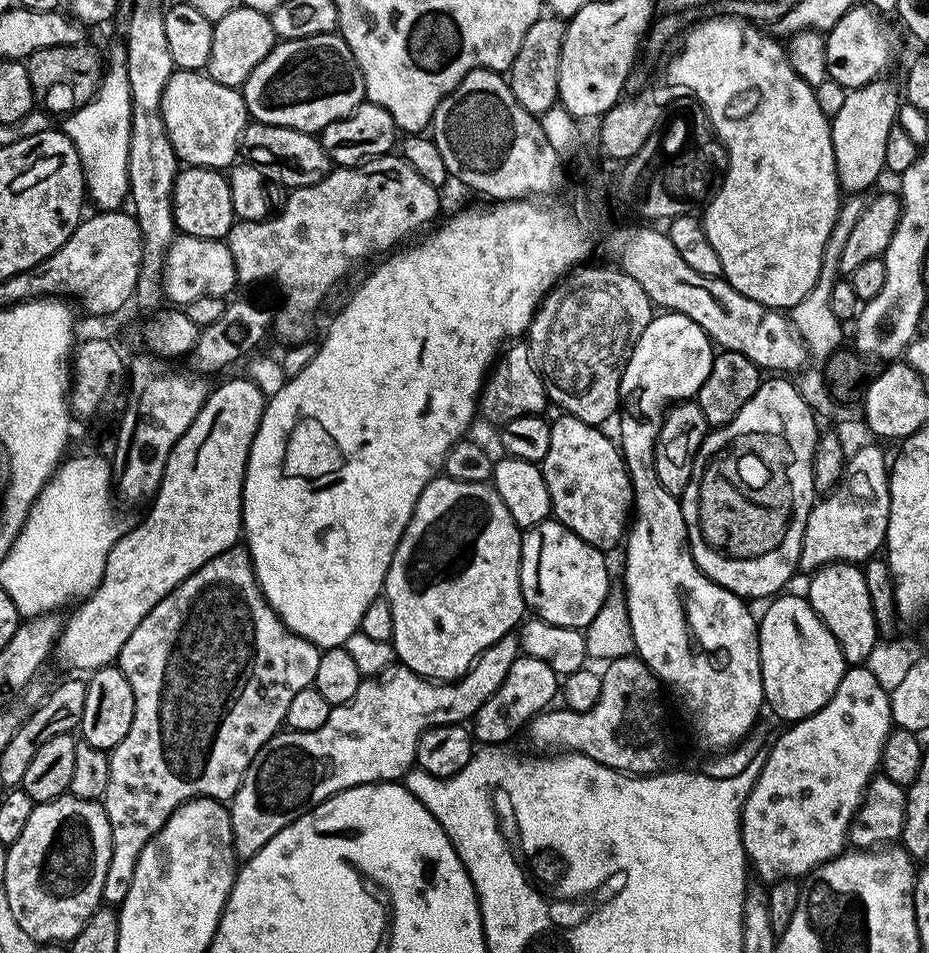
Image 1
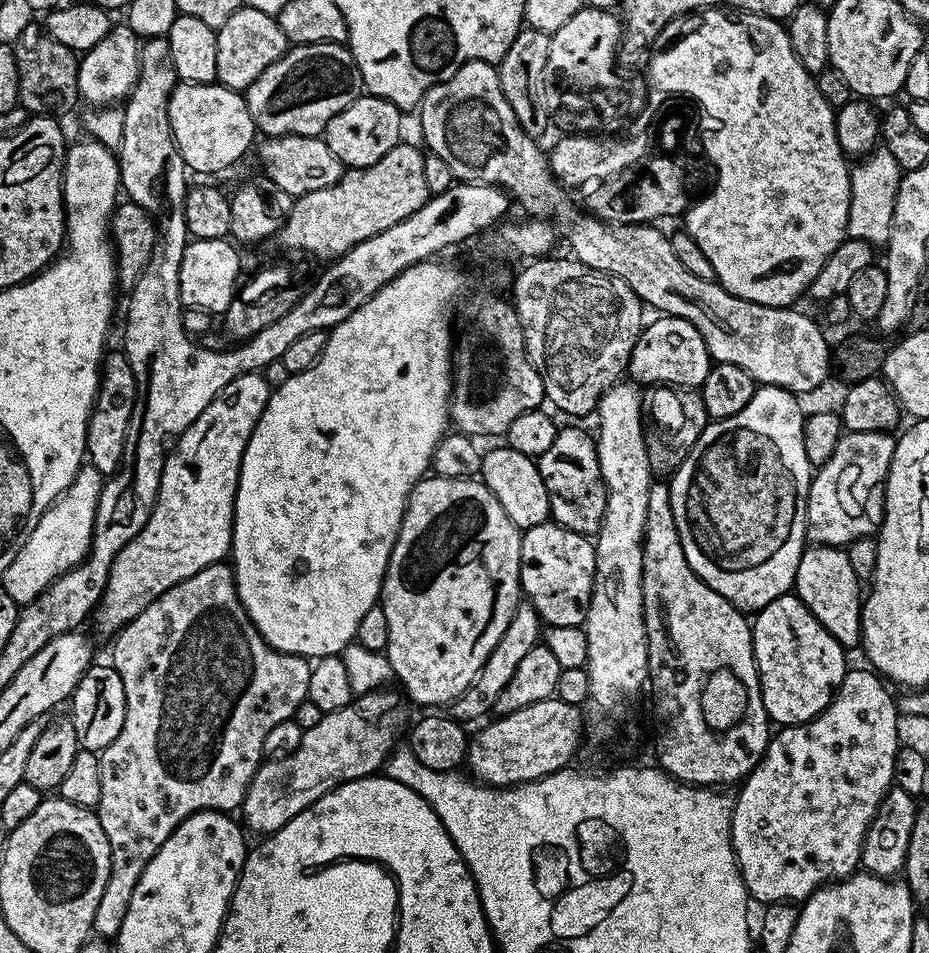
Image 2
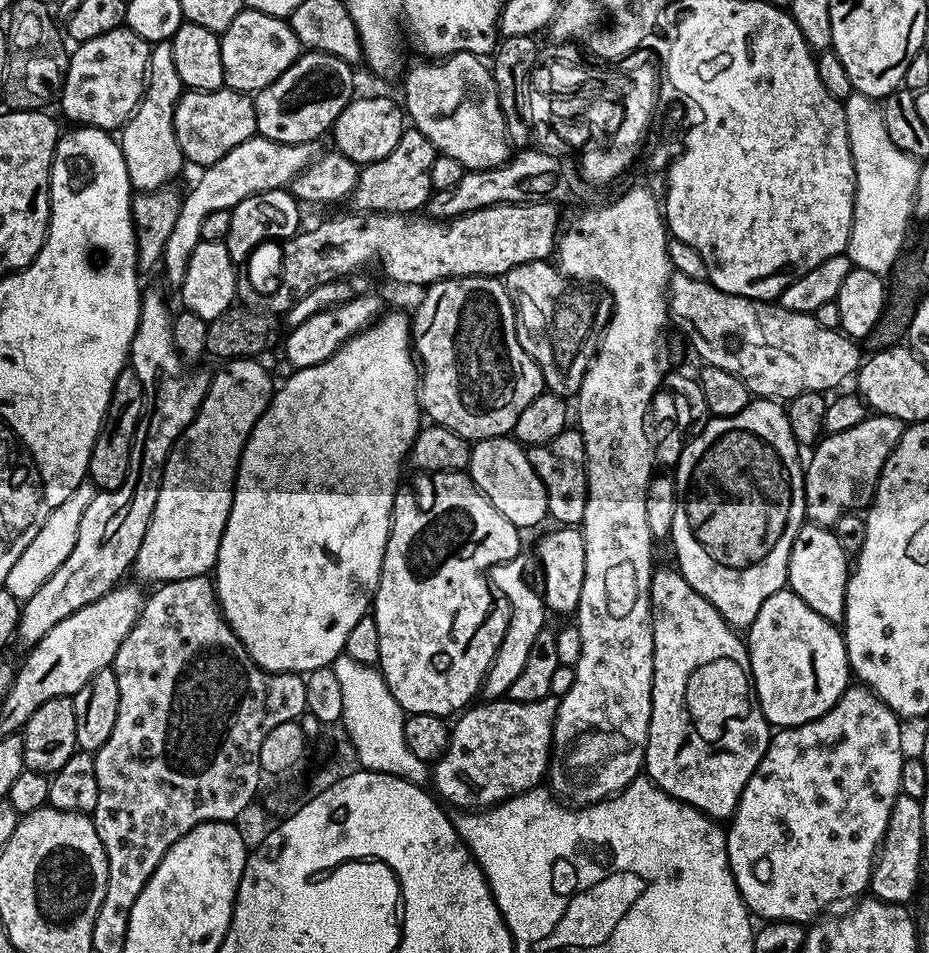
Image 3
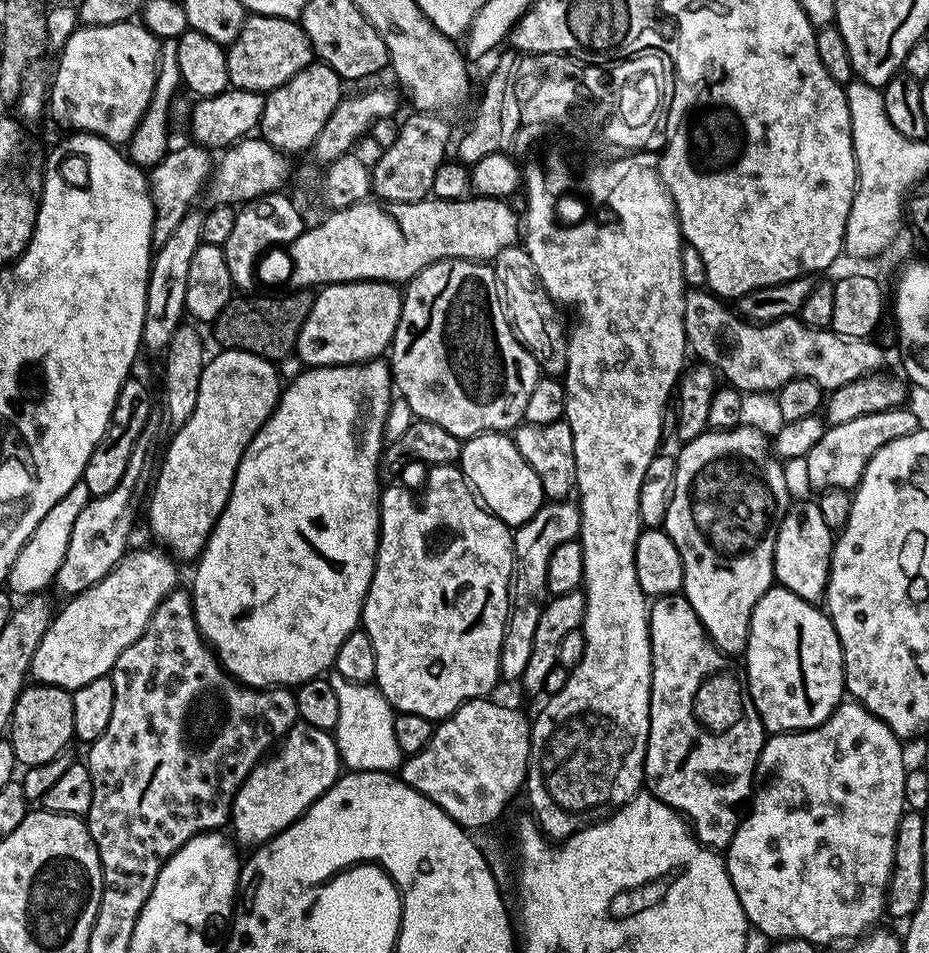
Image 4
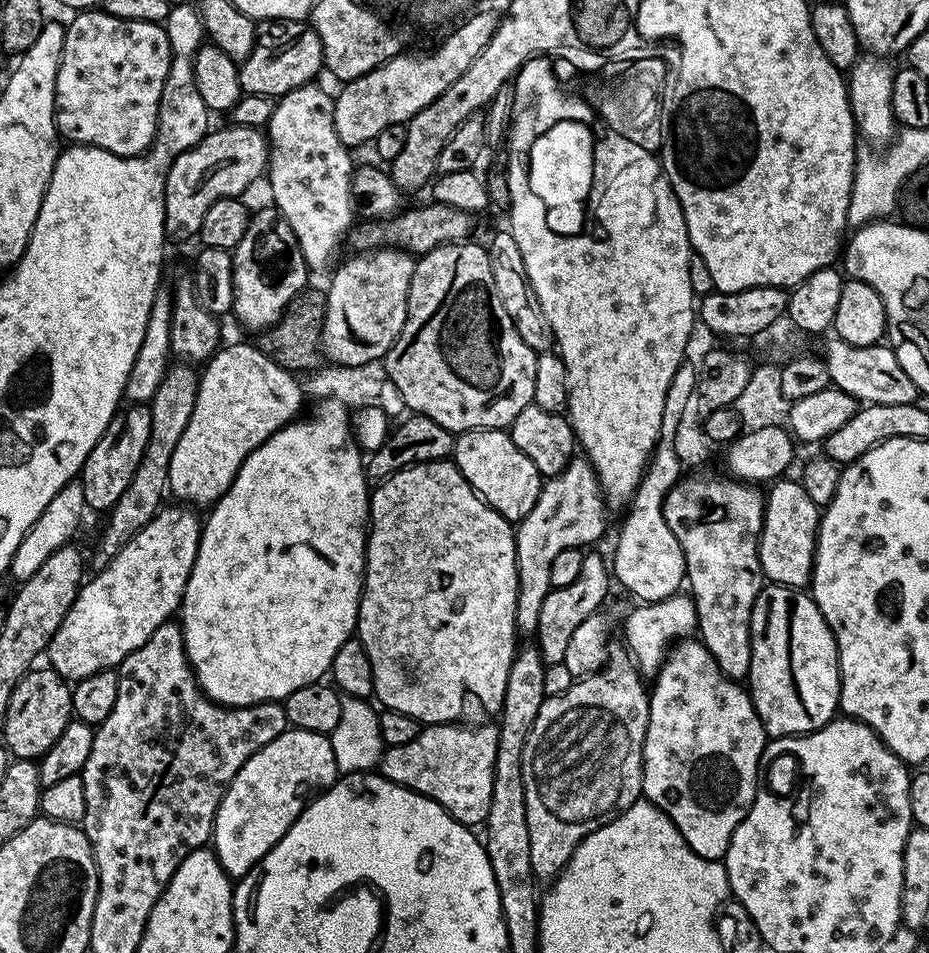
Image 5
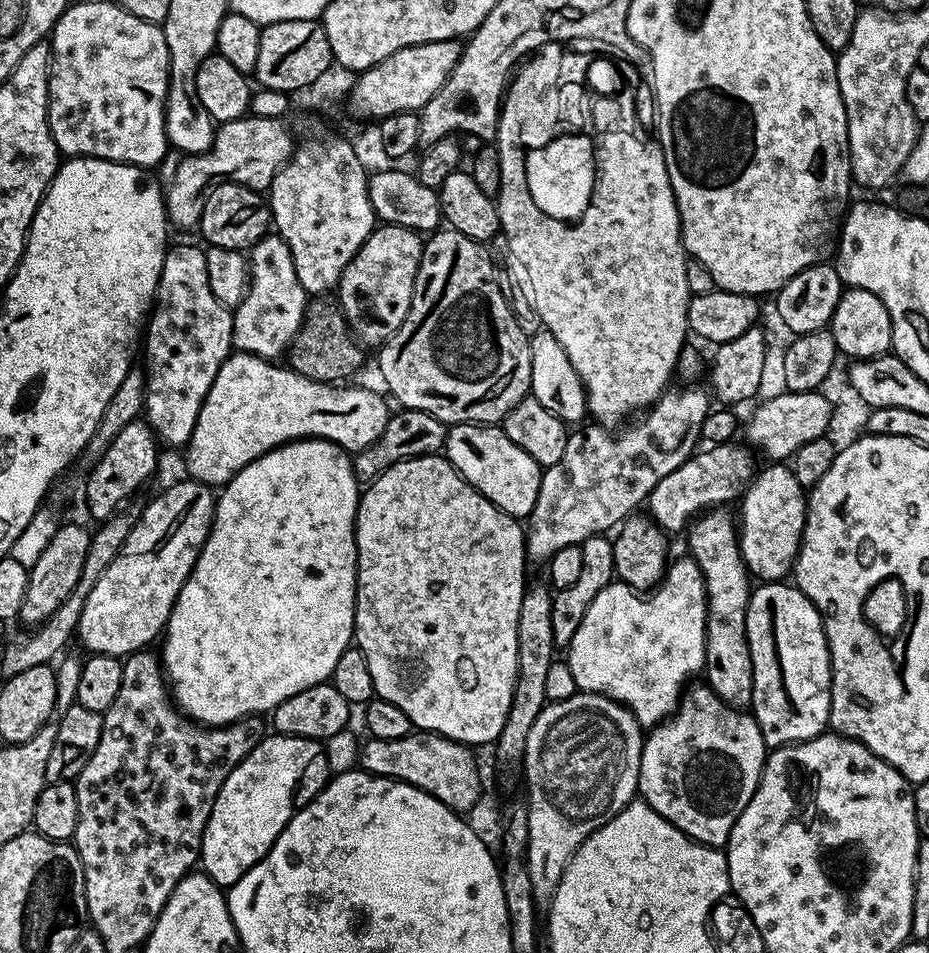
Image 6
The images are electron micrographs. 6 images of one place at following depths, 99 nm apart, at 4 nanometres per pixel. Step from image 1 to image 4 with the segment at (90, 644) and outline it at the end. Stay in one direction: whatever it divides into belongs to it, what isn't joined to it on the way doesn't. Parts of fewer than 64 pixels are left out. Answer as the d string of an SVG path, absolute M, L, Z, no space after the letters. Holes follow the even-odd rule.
M220 350L217 353L213 360L211 357L205 363L202 382L198 382L198 406L194 406L194 414L190 414L188 421L175 429L176 437L169 442L168 449L164 452L164 461L161 464L159 461L158 471L146 500L148 524L152 527L153 534L180 562L195 561L203 554L206 542L230 498L244 452L258 430L262 430L262 426L272 417L282 391L280 373L273 361L263 360L249 352Z

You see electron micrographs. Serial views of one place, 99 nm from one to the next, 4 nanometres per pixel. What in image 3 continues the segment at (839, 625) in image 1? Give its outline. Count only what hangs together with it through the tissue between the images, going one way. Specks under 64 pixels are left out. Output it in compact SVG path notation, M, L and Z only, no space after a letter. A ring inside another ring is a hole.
M805 522L790 546L787 582L790 591L822 618L843 621L849 571L850 556L842 550L835 531L823 524Z

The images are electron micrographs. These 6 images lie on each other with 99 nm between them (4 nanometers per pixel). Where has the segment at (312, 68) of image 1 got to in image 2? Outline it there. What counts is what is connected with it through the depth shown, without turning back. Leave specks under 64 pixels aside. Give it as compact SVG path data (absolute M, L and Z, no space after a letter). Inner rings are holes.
M298 44L289 47L274 66L266 66L262 74L246 89L248 109L257 129L270 136L320 136L324 127L364 88L352 49L344 44Z

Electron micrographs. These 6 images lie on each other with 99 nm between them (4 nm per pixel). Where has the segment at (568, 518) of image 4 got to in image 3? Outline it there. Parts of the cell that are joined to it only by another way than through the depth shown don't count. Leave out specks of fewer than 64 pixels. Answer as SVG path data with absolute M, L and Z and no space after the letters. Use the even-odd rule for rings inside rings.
M509 562L497 567L494 572L495 587L508 600L510 611L508 629L504 632L504 637L498 646L496 658L492 661L491 668L484 675L482 696L485 701L507 697L510 685L518 679L518 674L522 674L522 669L526 666L530 650L534 647L538 634L545 632L547 624L544 623L550 619L548 608L544 605L543 595L537 589L536 592L532 589L532 584L524 577L523 570L515 568L516 566L515 563Z

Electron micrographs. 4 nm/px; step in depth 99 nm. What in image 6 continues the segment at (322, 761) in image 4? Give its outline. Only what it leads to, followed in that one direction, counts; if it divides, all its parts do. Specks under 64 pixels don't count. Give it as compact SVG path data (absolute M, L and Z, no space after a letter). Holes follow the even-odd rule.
M277 732L261 737L254 750L250 752L230 772L229 778L222 784L214 806L211 807L210 818L203 830L203 842L200 844L199 863L204 874L211 877L217 885L223 888L232 887L269 852L278 834L288 824L295 809L294 792L296 786L308 766L322 752L321 743L317 740L298 738L292 735L282 735Z

